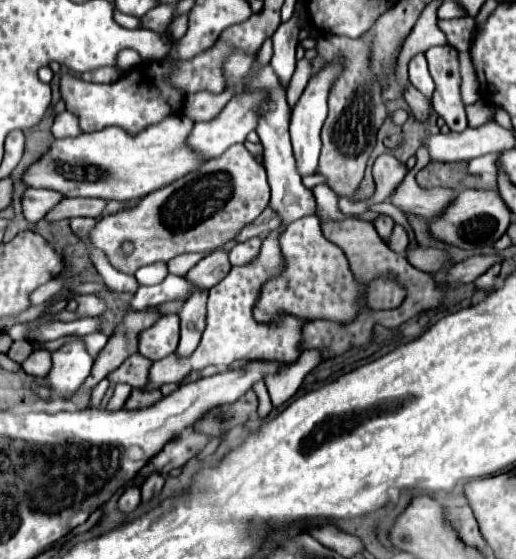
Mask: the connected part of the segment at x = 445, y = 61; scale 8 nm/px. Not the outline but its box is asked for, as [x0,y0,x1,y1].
[425,45,467,131]

